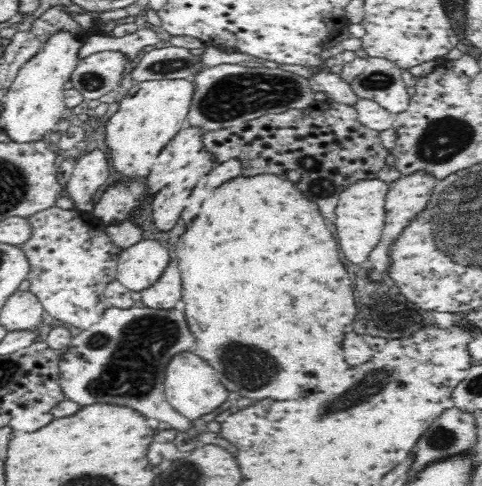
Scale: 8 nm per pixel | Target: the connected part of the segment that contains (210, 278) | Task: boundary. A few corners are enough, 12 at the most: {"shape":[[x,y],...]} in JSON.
{"shape":[[238,176],[175,244],[242,397],[342,395],[356,319],[318,205]]}

